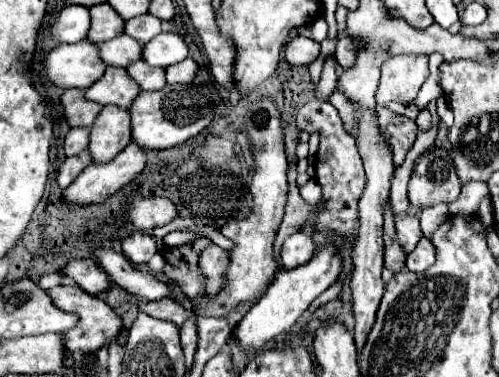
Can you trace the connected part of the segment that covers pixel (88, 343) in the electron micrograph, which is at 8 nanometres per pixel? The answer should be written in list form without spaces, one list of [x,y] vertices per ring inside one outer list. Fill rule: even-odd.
[[[57,285],[53,289],[47,291],[53,297],[53,303],[63,309],[63,311],[71,311],[71,313],[79,313],[79,323],[77,327],[69,329],[63,333],[65,339],[65,347],[73,352],[82,352],[85,354],[95,355],[101,351],[103,347],[111,345],[117,341],[119,333],[121,333],[121,317],[99,297],[91,297],[89,293],[85,293],[79,287],[73,285]]]

